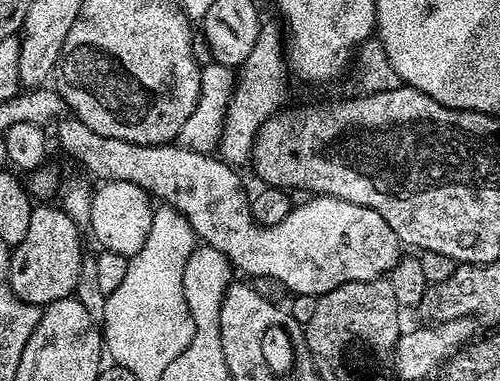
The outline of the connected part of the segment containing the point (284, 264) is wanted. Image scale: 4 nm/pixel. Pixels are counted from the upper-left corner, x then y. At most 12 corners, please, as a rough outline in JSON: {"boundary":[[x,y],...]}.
{"boundary":[[75,116],[61,146],[186,216],[242,273],[319,296],[387,275],[400,239],[329,194],[261,226],[237,171]]}

